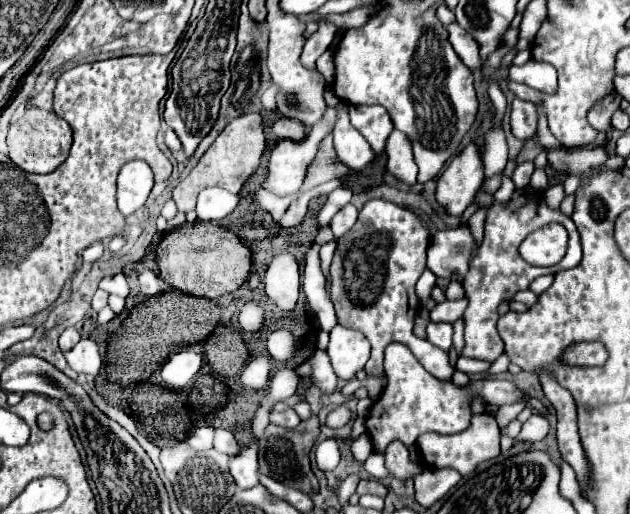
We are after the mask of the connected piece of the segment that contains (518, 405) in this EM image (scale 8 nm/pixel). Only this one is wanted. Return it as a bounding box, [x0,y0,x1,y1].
[495,402,525,428]

